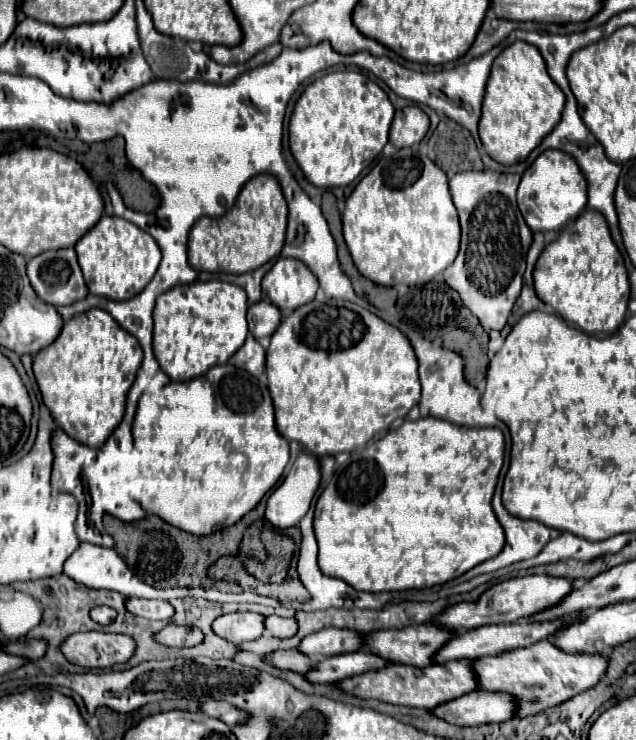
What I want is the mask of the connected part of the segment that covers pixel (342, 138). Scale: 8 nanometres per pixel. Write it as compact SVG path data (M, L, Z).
M338 71L316 79L300 95L290 117L290 151L316 187L346 187L368 167L388 143L394 107L388 95L366 75Z

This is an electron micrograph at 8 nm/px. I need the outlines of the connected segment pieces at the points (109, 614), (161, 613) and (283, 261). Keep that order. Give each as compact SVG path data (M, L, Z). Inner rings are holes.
M94 607L90 611L90 617L100 625L110 625L116 619L116 611L112 607Z
M128 599L126 609L144 619L172 619L174 617L174 607L168 601Z
M280 257L262 279L262 291L287 317L316 297L318 279L302 261Z

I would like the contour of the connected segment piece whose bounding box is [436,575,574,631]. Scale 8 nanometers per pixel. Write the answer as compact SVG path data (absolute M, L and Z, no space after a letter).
M526 575L526 577L514 577L502 583L496 583L488 591L480 595L474 603L458 603L454 607L448 607L444 613L436 617L436 623L442 627L450 627L450 631L458 629L476 629L482 625L492 623L516 623L530 619L536 613L542 613L550 607L556 607L564 601L566 595L572 593L572 581L566 577L550 577L550 575Z

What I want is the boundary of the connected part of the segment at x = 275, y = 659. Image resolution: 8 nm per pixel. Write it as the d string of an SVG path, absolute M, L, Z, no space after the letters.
M294 649L294 651L274 651L266 659L280 669L292 669L292 671L298 671L298 673L306 673L306 671L314 669L312 659L298 649Z

